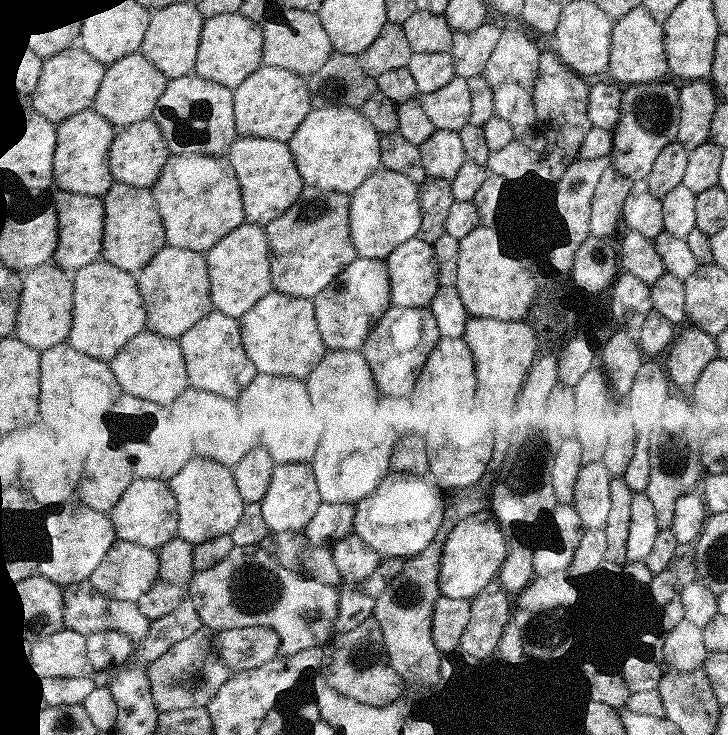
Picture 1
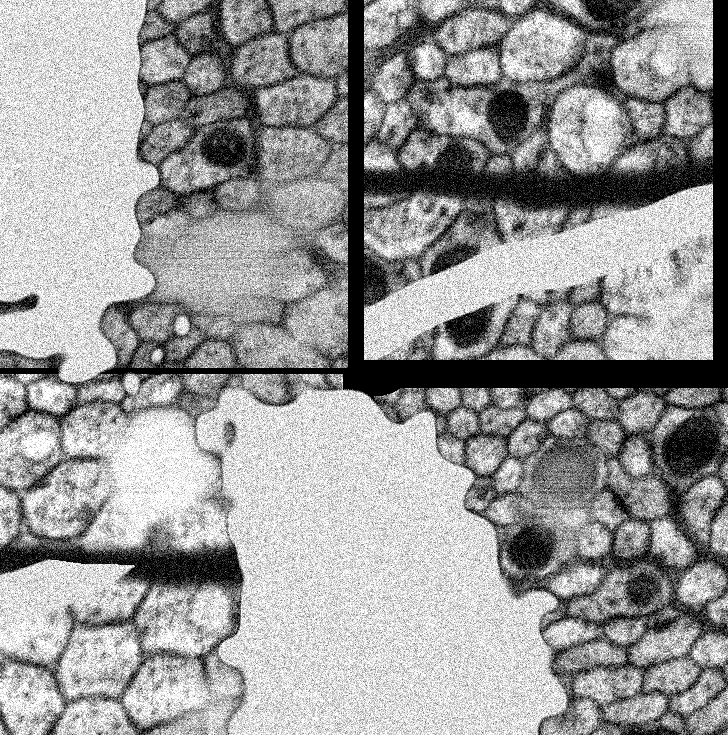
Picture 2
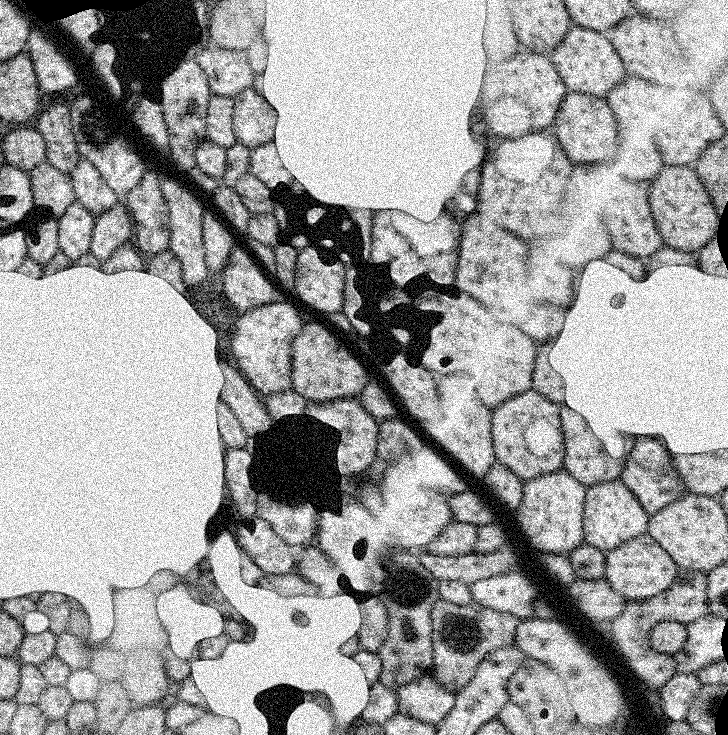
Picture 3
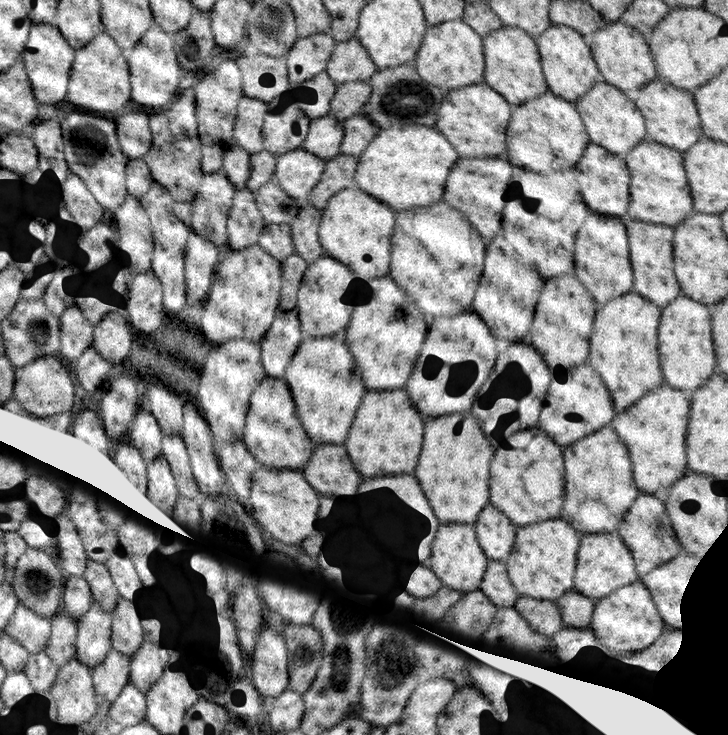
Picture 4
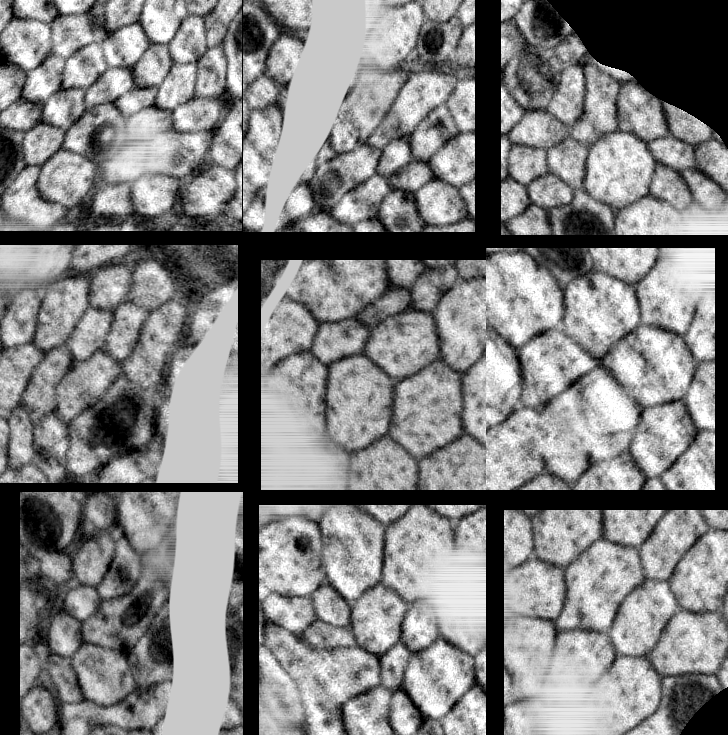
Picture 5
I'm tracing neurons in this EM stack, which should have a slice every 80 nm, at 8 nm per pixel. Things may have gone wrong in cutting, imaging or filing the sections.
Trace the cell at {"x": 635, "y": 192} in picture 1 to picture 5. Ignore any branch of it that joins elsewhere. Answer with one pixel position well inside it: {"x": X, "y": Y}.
{"x": 202, "y": 113}

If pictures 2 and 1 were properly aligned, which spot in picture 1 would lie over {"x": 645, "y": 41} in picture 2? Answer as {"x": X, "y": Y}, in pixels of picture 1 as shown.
{"x": 481, "y": 449}

